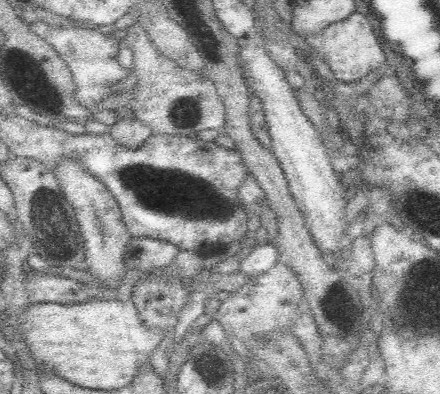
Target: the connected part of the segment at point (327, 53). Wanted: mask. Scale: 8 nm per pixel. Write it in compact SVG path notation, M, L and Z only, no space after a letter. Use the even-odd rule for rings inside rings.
M358 10L352 16L348 16L346 20L338 22L338 24L330 24L322 32L308 36L306 42L318 52L318 56L322 56L328 62L336 80L342 80L342 82L356 82L386 62L370 22Z

